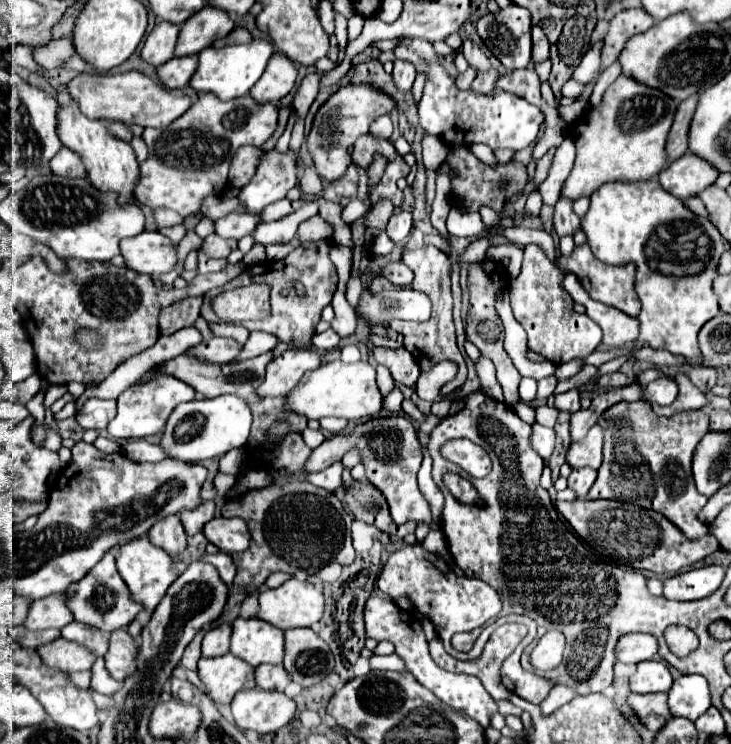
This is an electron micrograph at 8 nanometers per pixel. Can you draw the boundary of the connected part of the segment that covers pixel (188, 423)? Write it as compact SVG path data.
M221 395L215 399L193 399L175 407L165 423L165 433L159 447L167 457L175 457L187 463L221 457L233 447L243 447L249 439L251 411L245 401L235 395Z

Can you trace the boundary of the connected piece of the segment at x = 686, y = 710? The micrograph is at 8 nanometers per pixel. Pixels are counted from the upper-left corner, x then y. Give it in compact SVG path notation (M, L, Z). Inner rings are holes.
M681 675L669 689L667 705L671 717L685 717L689 721L695 721L711 707L707 679L701 675Z

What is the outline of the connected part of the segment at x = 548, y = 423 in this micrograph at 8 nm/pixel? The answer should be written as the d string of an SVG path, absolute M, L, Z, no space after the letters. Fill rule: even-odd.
M537 407L537 423L545 427L553 427L559 411L555 407Z

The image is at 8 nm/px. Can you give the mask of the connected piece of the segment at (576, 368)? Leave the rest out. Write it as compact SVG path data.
M571 359L571 361L567 361L567 363L561 363L561 365L557 365L557 371L555 371L555 379L557 381L565 381L565 379L571 379L571 377L575 377L581 369L583 369L583 359Z

